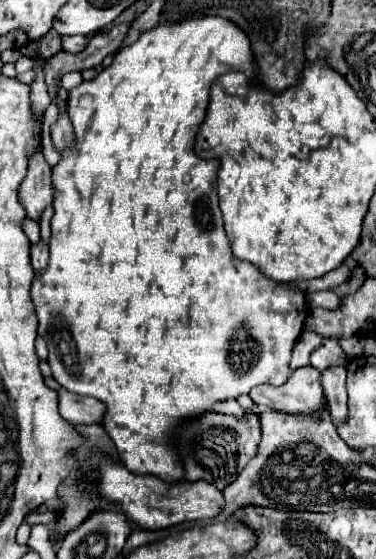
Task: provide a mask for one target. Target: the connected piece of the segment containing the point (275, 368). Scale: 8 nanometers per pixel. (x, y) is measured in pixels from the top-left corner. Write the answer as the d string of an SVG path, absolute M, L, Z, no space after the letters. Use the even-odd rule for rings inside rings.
M205 16L205 18L195 18L195 20L185 20L185 22L181 22L181 24L159 24L159 26L157 26L157 28L153 28L153 30L149 30L149 32L143 32L143 34L141 34L141 36L139 36L139 40L137 40L137 42L133 42L133 44L131 44L131 46L125 46L125 48L121 48L121 52L117 52L117 54L115 54L115 56L113 56L113 62L111 62L111 64L109 64L109 66L107 66L107 68L103 68L103 70L101 70L101 72L99 72L99 74L97 74L97 76L95 76L95 78L93 78L93 80L89 80L89 82L81 82L81 84L79 84L79 85L78 85L78 86L77 86L77 87L75 87L75 88L73 88L73 89L71 89L71 98L69 98L69 95L68 95L68 98L67 98L67 103L68 103L68 113L69 113L69 118L70 118L70 120L71 120L71 122L73 122L73 130L75 130L75 148L73 148L73 150L65 150L65 152L63 152L63 158L61 158L61 162L59 162L59 164L57 164L57 166L55 166L55 170L53 170L53 184L55 184L55 204L53 204L53 208L55 208L55 214L53 214L53 218L51 218L51 240L49 240L49 252L51 252L51 260L49 260L49 266L47 266L47 270L45 270L45 272L43 272L43 274L41 274L41 276L37 276L37 278L35 278L35 280L33 280L33 286L31 286L31 302L33 302L33 306L35 306L35 314L37 314L37 318L39 318L39 330L37 330L37 334L39 334L39 336L41 336L41 338L43 338L43 340L45 340L45 342L47 342L47 348L49 348L49 360L47 360L47 362L49 362L49 366L51 366L51 370L53 370L53 378L55 378L55 380L57 380L57 382L59 382L59 384L61 384L61 386L63 386L63 388L67 388L67 390L69 390L69 392L75 392L75 394L79 394L79 396L95 396L95 398L97 398L97 400L101 400L101 402L103 402L103 404L105 404L105 406L107 406L107 414L105 414L105 420L103 420L103 426L105 426L105 430L107 430L107 432L109 432L109 436L111 436L111 438L113 438L113 442L115 442L115 446L117 446L117 450L119 450L119 456L121 456L121 460L123 460L123 464L125 464L125 466L127 466L127 468L129 468L129 470L131 470L131 472L133 472L133 474L153 474L153 476L159 476L159 478L161 478L161 480L167 480L167 482L175 482L175 480L181 480L181 478L183 478L183 468L181 468L181 464L179 464L179 458L177 458L177 456L175 456L175 454L173 454L173 452L171 452L171 448L169 448L169 446L167 446L167 440L169 440L169 434L171 434L171 428L175 428L175 424L179 424L179 420L183 420L183 418L191 418L191 416L199 416L199 414L203 414L203 412L209 412L209 410L213 410L213 404L215 404L215 402L219 402L219 400L225 400L225 398L229 398L229 396L233 396L233 398L235 398L235 396L239 396L239 394L249 394L249 390L251 390L251 388L253 388L253 386L257 386L257 384L265 384L265 382L267 382L267 384L273 384L273 386L281 386L281 384L283 384L283 382L285 382L285 380L287 380L287 378L289 378L289 376L291 376L291 370L289 370L289 358L291 358L291 350L293 350L293 344L295 344L295 340L297 340L297 338L299 338L299 334L301 334L301 332L303 332L303 320L305 320L305 318L307 318L307 312L309 312L309 306L307 306L307 300L305 300L305 294L301 294L301 292L299 292L299 290L297 290L297 288L293 288L293 284L289 284L289 286L287 286L287 284L275 284L275 282L271 282L271 280L267 280L267 278L263 278L263 276L259 276L259 272L255 272L255 268L251 268L251 264L247 264L247 262L241 262L241 260L235 260L235 258L233 258L233 256L231 256L231 250L229 250L229 244L227 244L227 236L225 236L225 230L223 230L223 220L221 220L221 210L219 210L219 204L217 204L217 172L219 172L219 160L217 160L217 158L213 158L213 160L203 160L203 158L201 158L201 156L197 156L197 154L195 154L195 150L193 150L193 148L195 148L195 138L197 138L197 132L199 132L199 128L201 128L201 124L203 124L203 120L205 120L205 112L207 112L207 106L209 106L209 92L211 92L211 84L213 84L213 80L217 80L217 78L219 78L219 76L223 76L223 74L227 74L227 72L243 72L243 74L245 74L245 76L247 76L247 78L249 78L249 80L255 80L255 78L257 78L257 72L255 72L255 56L253 56L253 54L251 54L251 52L253 52L253 50L251 50L251 42L249 42L249 36L247 36L247 34L245 34L245 32L243 32L243 30L241 30L241 28L239 28L239 26L235 26L235 22L231 22L231 20L227 20L227 18L219 18L219 16ZM237 332L245 332L245 334L247 334L247 336L249 336L249 338L251 338L251 340L255 340L255 342L257 342L257 344L259 344L259 346L261 346L261 348L263 348L263 358L257 358L257 360L255 360L255 344L251 344L251 340L249 340L249 338L247 338L247 340L241 340L241 344L239 344L239 342L237 342L237 344L235 344L235 346L233 346L233 348L231 348L231 344L233 344L233 342L235 342L235 336L237 336Z

